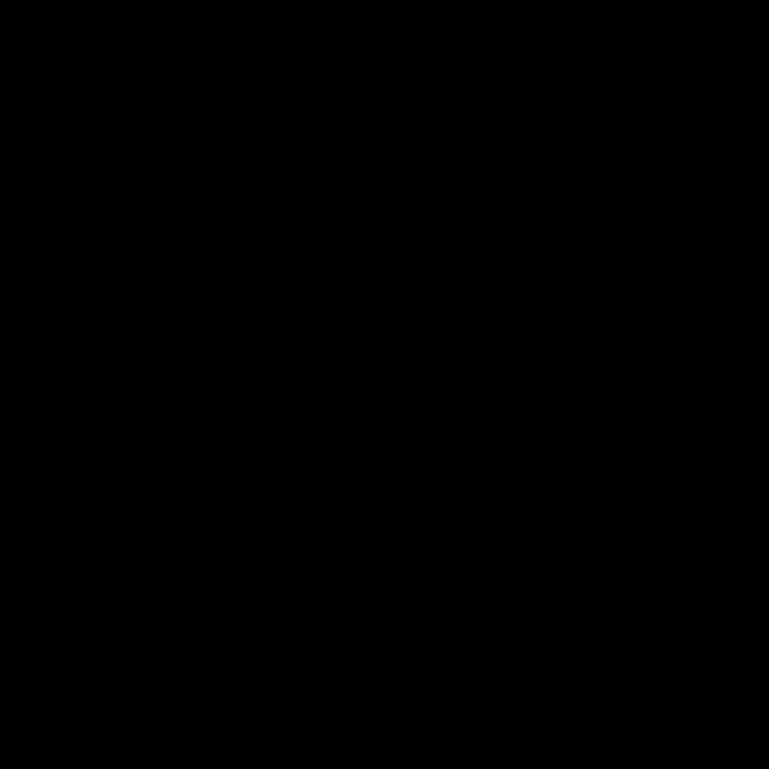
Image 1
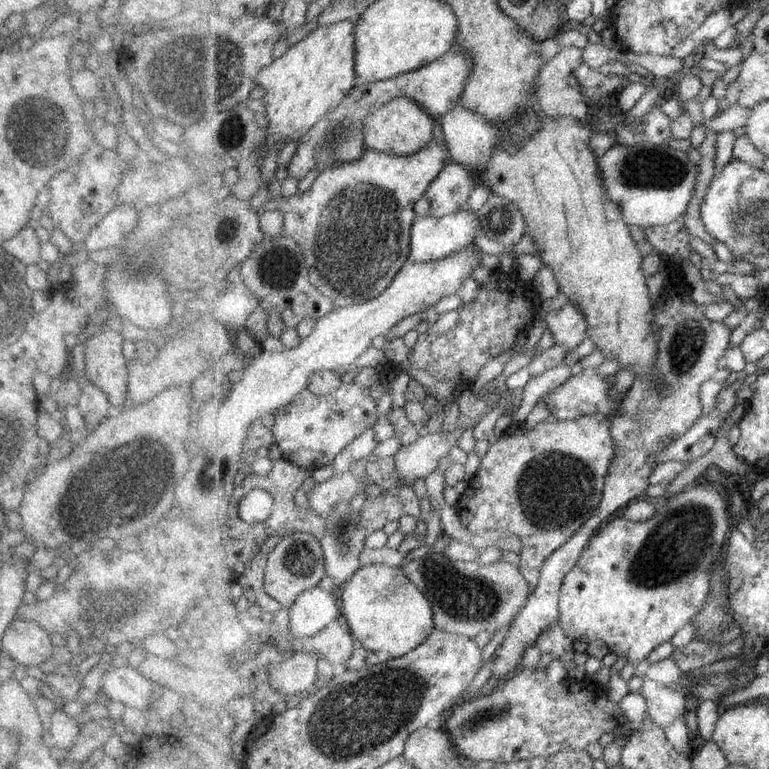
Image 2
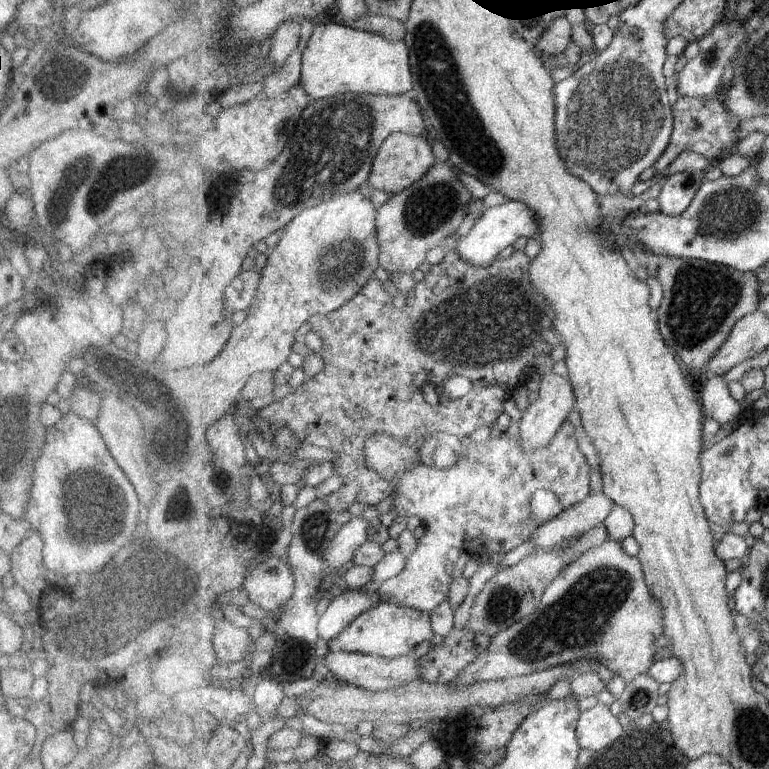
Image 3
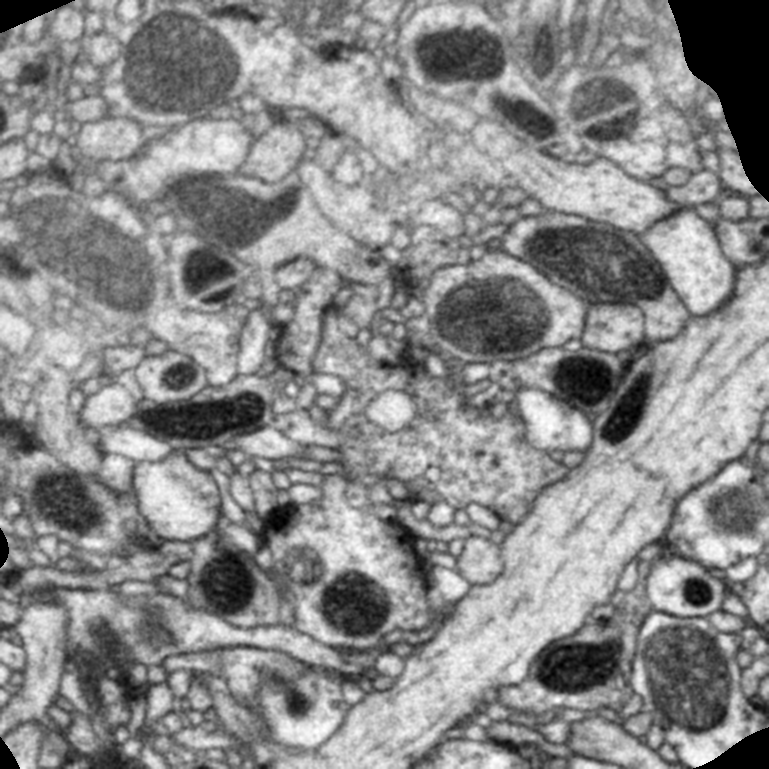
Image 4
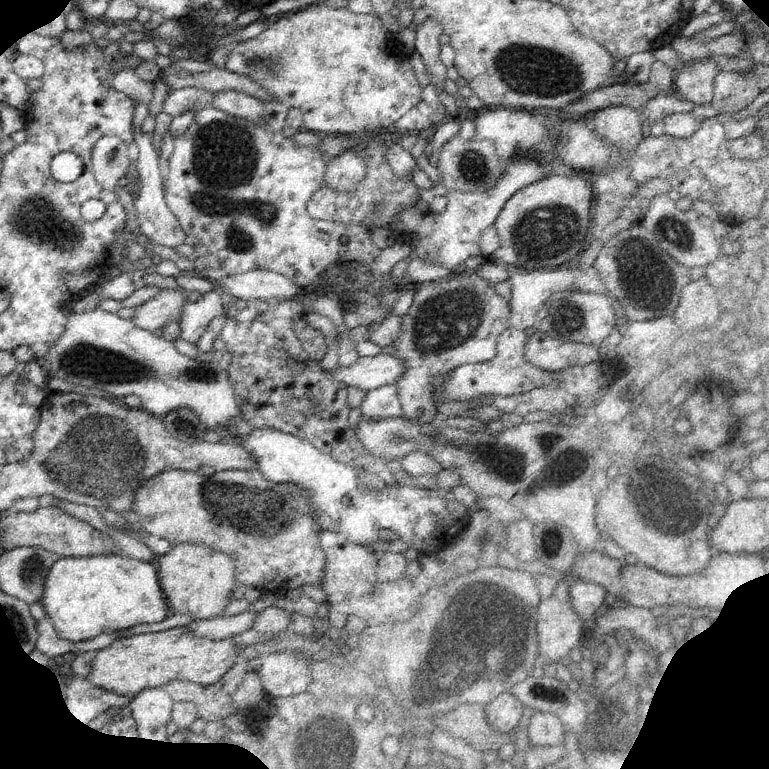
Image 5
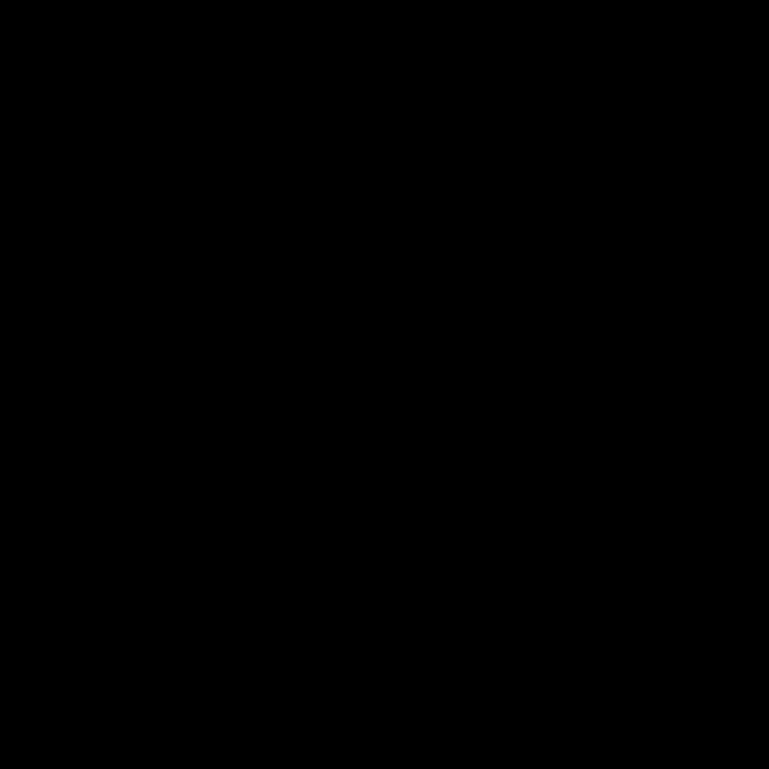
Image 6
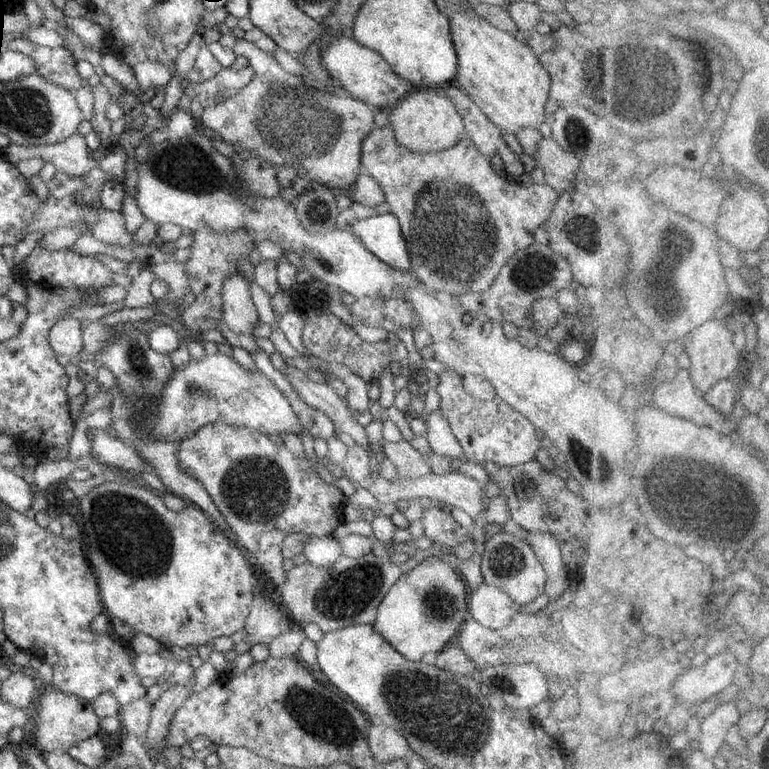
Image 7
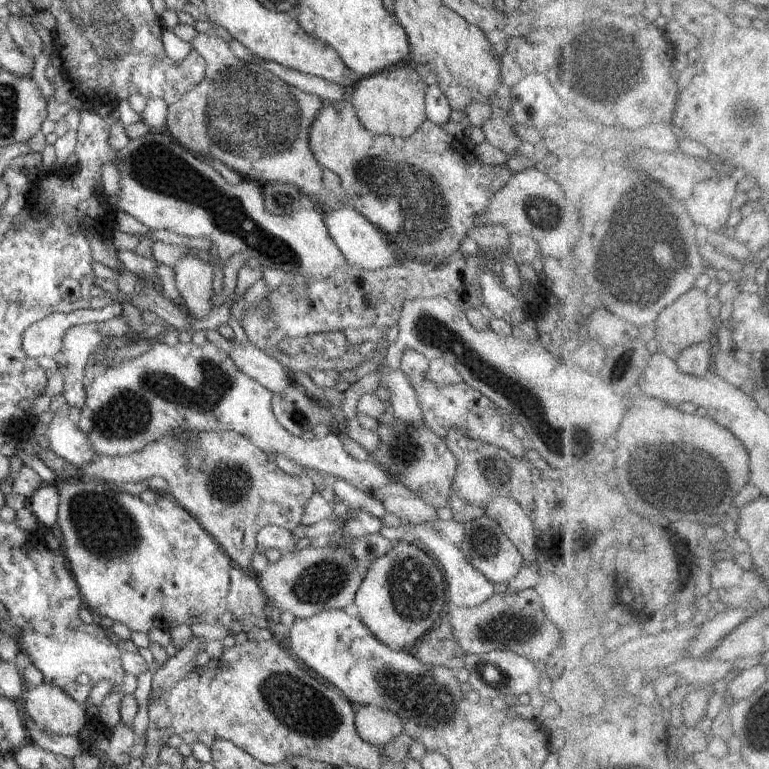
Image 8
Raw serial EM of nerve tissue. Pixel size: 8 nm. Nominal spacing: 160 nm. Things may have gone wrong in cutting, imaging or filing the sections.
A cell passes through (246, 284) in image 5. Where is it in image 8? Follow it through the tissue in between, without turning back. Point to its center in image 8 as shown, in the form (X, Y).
(259, 366)

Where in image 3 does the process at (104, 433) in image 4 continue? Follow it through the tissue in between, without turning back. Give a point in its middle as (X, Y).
(345, 609)

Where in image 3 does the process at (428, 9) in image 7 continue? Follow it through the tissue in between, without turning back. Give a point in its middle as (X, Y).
(338, 60)

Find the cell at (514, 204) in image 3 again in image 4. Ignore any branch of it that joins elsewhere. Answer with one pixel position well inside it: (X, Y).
(551, 426)

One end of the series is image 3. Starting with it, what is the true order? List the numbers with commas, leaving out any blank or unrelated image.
3, 4, 2, 7, 8, 5

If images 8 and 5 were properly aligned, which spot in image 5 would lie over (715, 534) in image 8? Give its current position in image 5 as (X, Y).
(730, 483)

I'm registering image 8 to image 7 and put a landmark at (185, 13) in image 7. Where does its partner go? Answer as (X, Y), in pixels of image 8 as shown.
(141, 13)

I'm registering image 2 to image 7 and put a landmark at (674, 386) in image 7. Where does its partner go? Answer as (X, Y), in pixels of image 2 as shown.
(139, 376)

